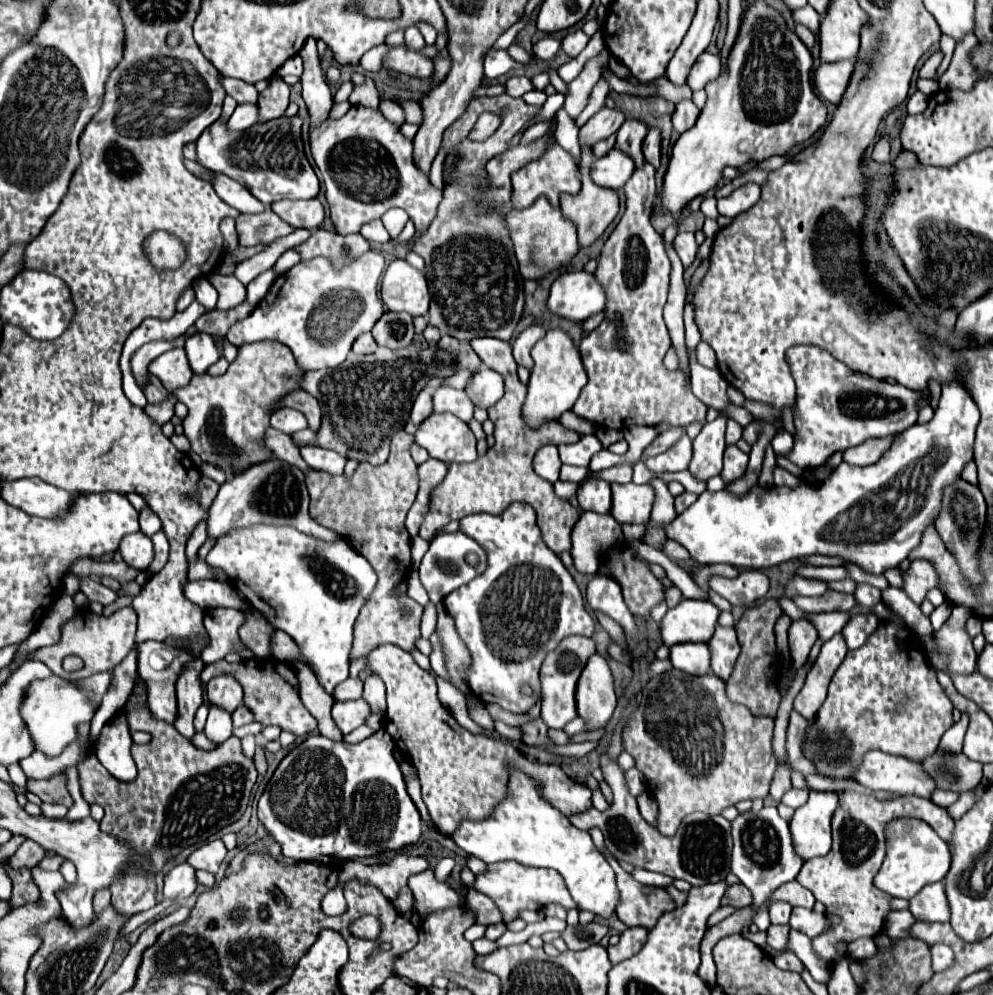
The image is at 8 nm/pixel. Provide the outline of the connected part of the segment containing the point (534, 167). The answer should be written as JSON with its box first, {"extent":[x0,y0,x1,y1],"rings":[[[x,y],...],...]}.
{"extent":[511,137,581,209],"rings":[[[545,137],[545,153],[541,153],[541,157],[537,161],[529,161],[529,165],[525,165],[525,169],[519,169],[517,173],[513,173],[511,181],[513,181],[513,205],[515,209],[523,209],[529,207],[529,203],[533,203],[539,195],[545,195],[549,201],[553,201],[551,205],[559,205],[559,195],[561,193],[571,193],[575,195],[581,189],[581,181],[579,181],[579,167],[577,167],[577,159],[565,151],[555,137]]]}

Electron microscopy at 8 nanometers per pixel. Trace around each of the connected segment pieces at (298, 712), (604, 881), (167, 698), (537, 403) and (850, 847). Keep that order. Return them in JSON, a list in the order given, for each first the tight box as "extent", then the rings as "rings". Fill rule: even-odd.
[{"extent":[201,657,317,735],"rings":[[[253,657],[253,659],[243,659],[239,663],[227,663],[225,659],[221,659],[211,665],[205,665],[205,669],[201,671],[201,681],[207,683],[211,677],[217,677],[223,673],[231,673],[243,685],[243,691],[245,691],[243,703],[253,711],[255,721],[259,721],[261,725],[265,727],[279,725],[281,729],[287,729],[295,735],[305,735],[317,729],[317,719],[313,719],[313,715],[301,703],[299,679],[291,665],[279,663],[271,657],[265,657],[265,659]]]},{"extent":[451,765,619,921],"rings":[[[509,765],[509,783],[507,783],[507,795],[505,799],[493,809],[493,813],[483,819],[483,821],[471,821],[471,819],[463,819],[457,827],[457,831],[451,835],[451,838],[465,853],[479,857],[485,863],[497,863],[497,861],[519,861],[523,865],[531,865],[531,867],[551,867],[555,871],[561,873],[561,877],[565,879],[565,885],[573,897],[573,901],[577,903],[579,911],[591,911],[597,919],[601,921],[609,921],[619,905],[619,889],[615,885],[615,873],[611,869],[611,865],[605,861],[605,857],[597,851],[597,847],[593,845],[593,839],[587,831],[581,831],[577,827],[573,827],[569,823],[569,819],[555,809],[553,805],[549,805],[549,801],[543,797],[541,793],[541,783],[533,777],[529,777],[527,773],[523,773],[521,769]]]},{"extent":[137,641,193,723],"rings":[[[145,641],[137,645],[137,671],[143,677],[143,681],[147,683],[147,691],[149,691],[149,709],[151,715],[157,721],[165,721],[165,723],[175,723],[177,719],[177,701],[175,701],[175,681],[181,673],[181,669],[191,661],[193,657],[183,651],[183,649],[175,649],[175,647],[167,647],[165,643],[153,643],[153,641]]]},{"extent":[523,329,587,427],"rings":[[[549,329],[547,335],[541,341],[537,341],[537,345],[531,349],[531,357],[535,359],[535,365],[531,369],[531,377],[527,383],[529,393],[523,415],[531,427],[539,427],[541,421],[559,419],[561,413],[573,407],[583,385],[587,383],[587,373],[583,369],[579,349],[563,329]]]},{"extent":[797,791,955,967],"rings":[[[843,791],[839,809],[833,815],[833,847],[823,859],[809,859],[797,881],[803,887],[809,887],[817,901],[821,901],[827,911],[827,929],[813,939],[813,951],[831,967],[841,963],[847,955],[839,953],[837,945],[849,945],[861,937],[875,937],[883,931],[883,923],[891,909],[889,893],[881,893],[873,885],[873,877],[885,859],[885,827],[893,819],[913,817],[927,821],[947,843],[953,837],[955,821],[947,809],[935,805],[931,799],[921,797],[901,797],[893,801],[877,801],[853,791]]]}]

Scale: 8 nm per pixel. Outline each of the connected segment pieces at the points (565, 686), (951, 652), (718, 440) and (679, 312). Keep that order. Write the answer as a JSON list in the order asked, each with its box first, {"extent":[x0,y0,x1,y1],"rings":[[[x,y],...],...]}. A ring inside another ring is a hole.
[{"extent":[541,635,595,729],"rings":[[[573,635],[561,641],[559,649],[553,649],[547,653],[543,665],[541,665],[541,685],[543,685],[543,705],[541,705],[541,719],[551,729],[563,729],[569,721],[577,717],[577,705],[575,705],[575,685],[577,679],[589,659],[593,655],[595,643],[589,637]]]},{"extent":[931,605,977,671],"rings":[[[955,605],[951,611],[951,617],[947,623],[935,633],[937,643],[945,653],[931,655],[931,663],[937,669],[949,667],[951,671],[973,671],[976,669],[977,653],[973,647],[972,639],[969,639],[965,631],[967,621],[967,607]]]},{"extent":[689,415,727,481],"rings":[[[719,415],[715,421],[705,423],[701,433],[693,439],[693,459],[689,471],[707,481],[713,475],[719,475],[723,467],[723,451],[725,451],[725,427],[727,417]]]},{"extent":[665,247,689,377],"rings":[[[667,247],[667,255],[673,263],[671,271],[671,285],[669,285],[669,299],[665,305],[665,323],[673,341],[673,347],[677,349],[679,361],[681,361],[681,371],[689,377],[687,369],[687,349],[685,349],[685,331],[683,331],[683,307],[685,307],[685,285],[683,285],[683,265],[681,259],[673,249]]]}]

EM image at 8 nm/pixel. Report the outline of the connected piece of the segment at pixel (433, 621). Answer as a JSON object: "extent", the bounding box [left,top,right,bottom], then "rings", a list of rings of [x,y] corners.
{"extent":[421,605,437,639],"rings":[[[427,605],[425,613],[423,613],[423,621],[421,621],[421,637],[429,639],[435,631],[435,627],[437,627],[437,609],[435,609],[435,605]]]}

